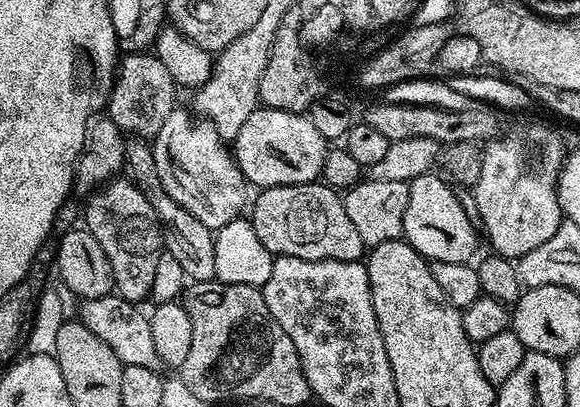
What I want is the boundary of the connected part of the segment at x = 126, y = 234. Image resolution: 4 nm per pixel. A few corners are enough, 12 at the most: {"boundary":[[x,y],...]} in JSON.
{"boundary":[[131,179],[86,198],[101,243],[127,301],[147,301],[165,252],[153,203]]}

